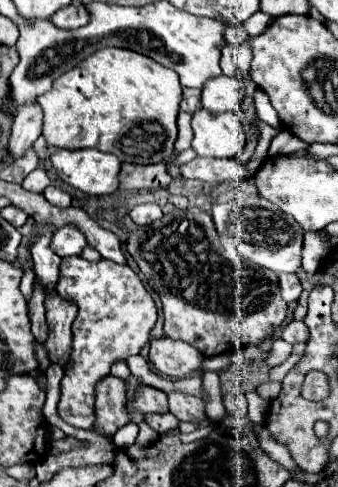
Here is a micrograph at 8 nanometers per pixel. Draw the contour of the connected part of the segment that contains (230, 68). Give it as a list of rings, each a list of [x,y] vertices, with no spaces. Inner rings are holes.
[[[226,46],[224,50],[222,50],[222,60],[220,60],[220,68],[222,68],[222,72],[226,74],[226,76],[238,76],[238,68],[236,68],[236,64],[234,64],[234,50],[232,50],[232,46]]]

